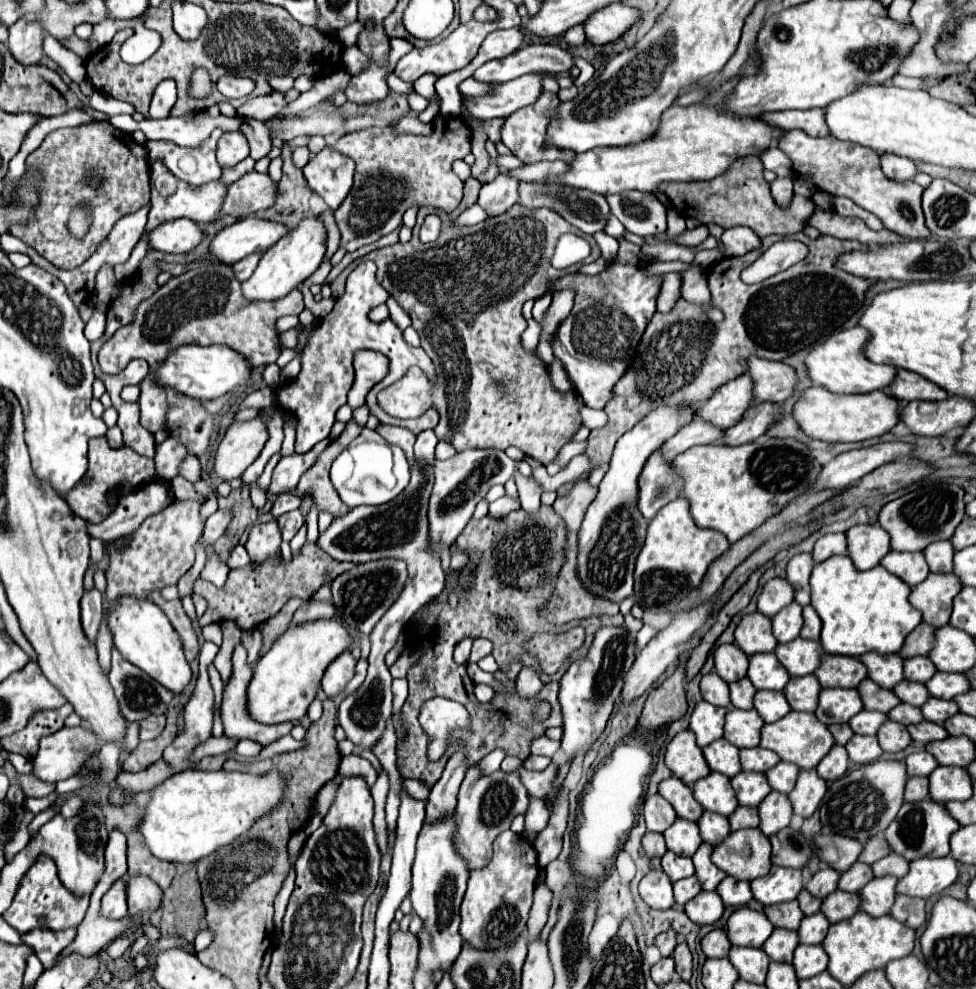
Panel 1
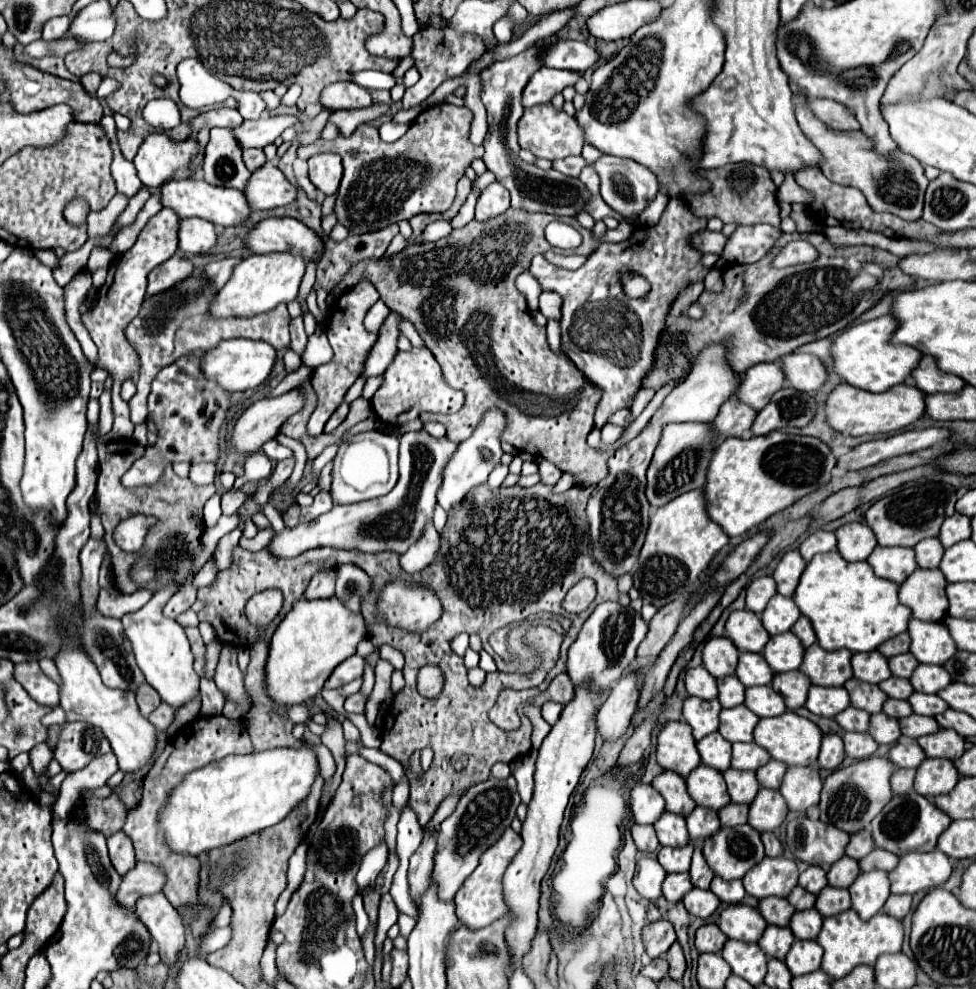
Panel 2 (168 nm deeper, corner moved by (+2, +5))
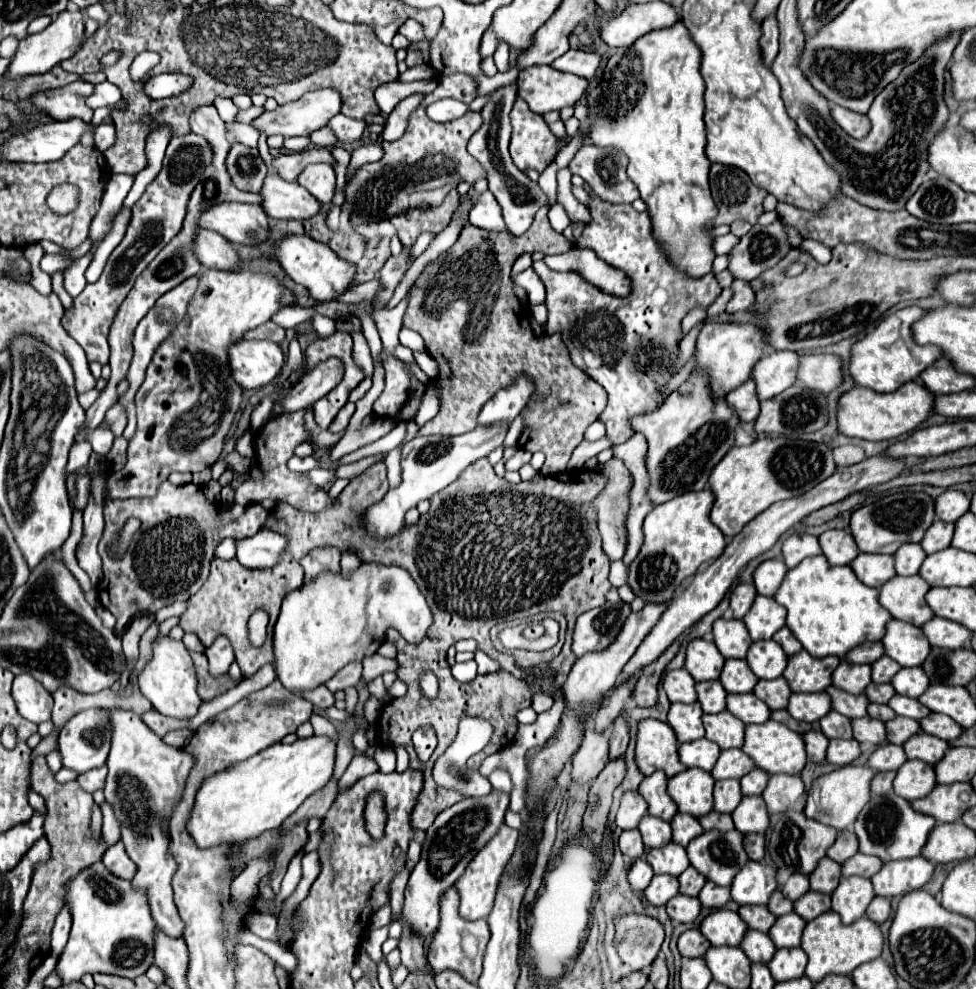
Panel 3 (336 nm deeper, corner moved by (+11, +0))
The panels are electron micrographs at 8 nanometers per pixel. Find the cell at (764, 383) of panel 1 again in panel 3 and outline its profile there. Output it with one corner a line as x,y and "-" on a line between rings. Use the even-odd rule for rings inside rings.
812,354
800,358
798,384
804,384
816,392
832,392
844,380
842,360
836,354

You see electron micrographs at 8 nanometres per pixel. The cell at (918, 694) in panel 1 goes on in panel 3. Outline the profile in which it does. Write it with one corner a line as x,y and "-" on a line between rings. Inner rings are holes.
868,684
866,686
866,696
870,698
870,702
876,704
888,704
888,700
894,696
894,688
892,684

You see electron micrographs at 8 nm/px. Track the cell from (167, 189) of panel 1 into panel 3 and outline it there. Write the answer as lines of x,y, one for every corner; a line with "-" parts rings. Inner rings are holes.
222,202
202,214
200,226
222,234
234,244
256,246
268,240
268,220
258,204

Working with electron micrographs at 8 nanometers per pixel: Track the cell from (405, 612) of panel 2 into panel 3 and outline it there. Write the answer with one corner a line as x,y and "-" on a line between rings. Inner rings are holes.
364,562
348,578
344,578
342,572
320,574
312,582
306,582
298,590
286,594
282,600
282,610
274,626
276,676
282,682
282,686
294,694
312,690
328,682
348,662
362,660
366,656
376,654
390,626
394,626
404,636
404,640
414,644
426,636
430,624
432,624
432,612
426,604
426,598
418,590
412,576
400,566

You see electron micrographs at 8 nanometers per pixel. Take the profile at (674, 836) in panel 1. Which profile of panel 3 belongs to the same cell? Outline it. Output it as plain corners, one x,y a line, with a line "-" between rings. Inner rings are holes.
646,814
640,820
638,830
642,832
642,840
644,840
646,848
660,848
660,846
668,844
670,838
672,838
670,824
664,822
664,820
660,820
660,818
654,818
650,814

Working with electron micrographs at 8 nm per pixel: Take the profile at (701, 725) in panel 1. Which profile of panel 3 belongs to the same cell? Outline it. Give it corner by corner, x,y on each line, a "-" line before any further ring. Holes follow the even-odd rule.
694,702
694,704
672,704
670,712
668,712
668,724
676,732
678,742
698,740
704,736
702,708
698,702

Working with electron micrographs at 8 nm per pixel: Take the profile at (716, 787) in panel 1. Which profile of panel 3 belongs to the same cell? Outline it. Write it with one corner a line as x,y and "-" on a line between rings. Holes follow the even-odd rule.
688,768
668,780
668,794
676,802
678,812
692,814
694,818
712,810
712,788
712,774
700,768

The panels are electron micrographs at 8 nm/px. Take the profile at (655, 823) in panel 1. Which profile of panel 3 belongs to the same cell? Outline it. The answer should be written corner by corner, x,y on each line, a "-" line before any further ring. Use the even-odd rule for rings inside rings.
624,792
620,798
620,808
616,814
616,824
622,830
630,830
630,828
638,828
638,822
642,820
642,816
648,812
648,804
646,800
638,794
638,792

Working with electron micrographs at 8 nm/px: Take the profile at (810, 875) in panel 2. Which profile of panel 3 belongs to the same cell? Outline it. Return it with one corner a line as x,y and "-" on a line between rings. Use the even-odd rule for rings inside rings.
792,874
780,890
782,890
782,894
786,898
798,900
802,894
806,894
810,890
810,882
808,882
808,878
804,874

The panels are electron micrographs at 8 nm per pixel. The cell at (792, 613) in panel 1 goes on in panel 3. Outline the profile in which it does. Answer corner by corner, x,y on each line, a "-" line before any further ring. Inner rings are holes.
758,596
744,616
744,624
750,632
750,638
756,640
770,640
786,620
786,610
768,596

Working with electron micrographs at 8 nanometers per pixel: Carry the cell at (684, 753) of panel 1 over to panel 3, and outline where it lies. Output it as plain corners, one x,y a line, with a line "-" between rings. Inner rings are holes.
646,718
638,722
636,732
636,764
644,776
654,770
664,770
668,778
686,770
678,760
678,740
674,730
656,718

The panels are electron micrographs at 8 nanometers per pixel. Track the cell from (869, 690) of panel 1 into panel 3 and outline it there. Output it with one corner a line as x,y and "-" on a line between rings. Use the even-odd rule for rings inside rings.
828,686
826,692
832,698
832,710
836,710
836,712
848,716
848,718
862,718
862,716
868,714
866,706
870,704
870,700
868,700
866,694
854,696
854,694
848,694
848,692
838,690
834,686

